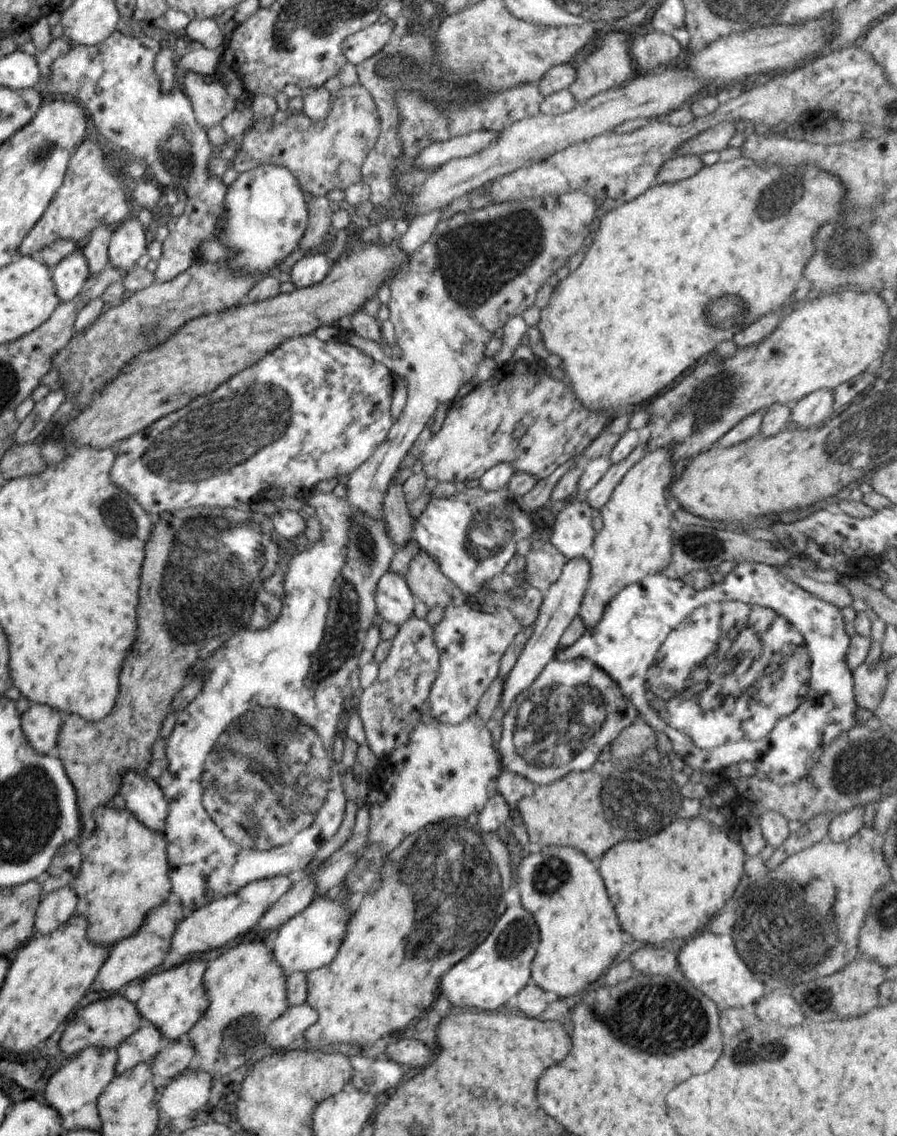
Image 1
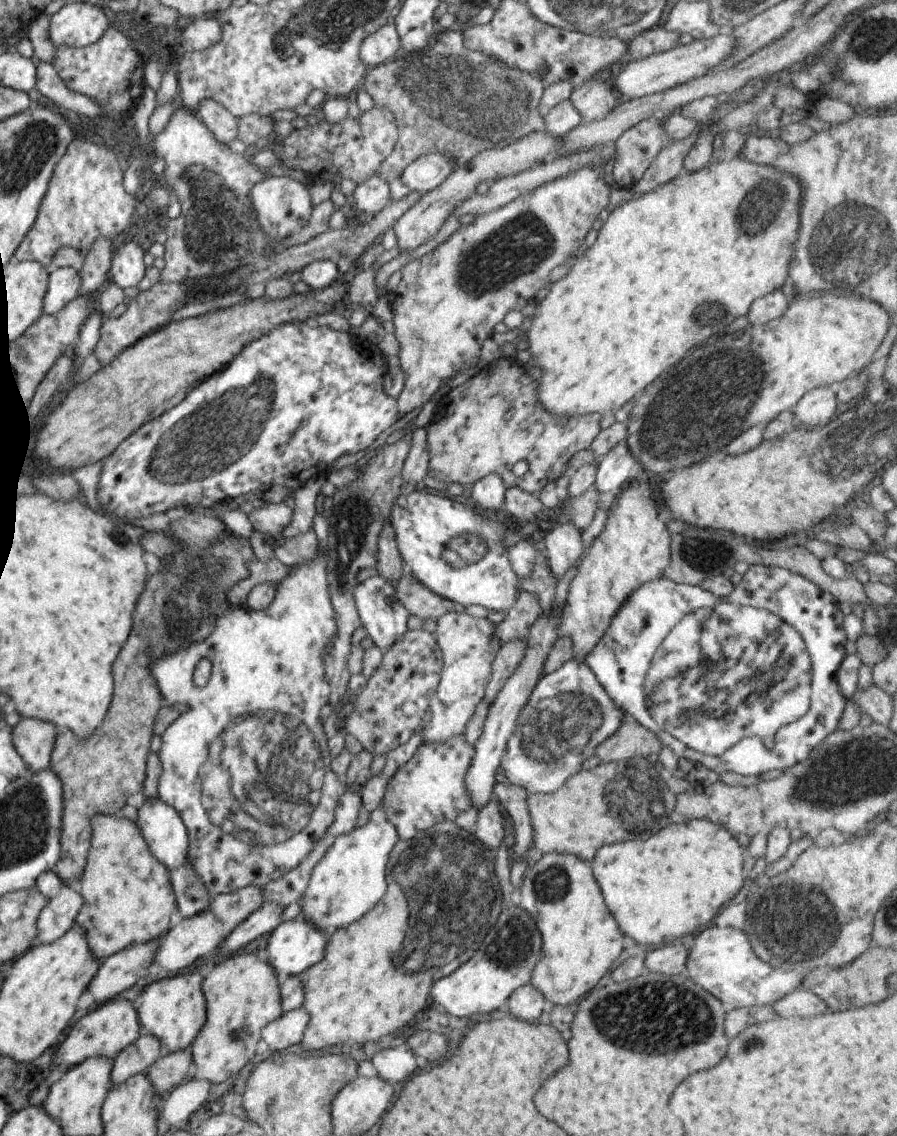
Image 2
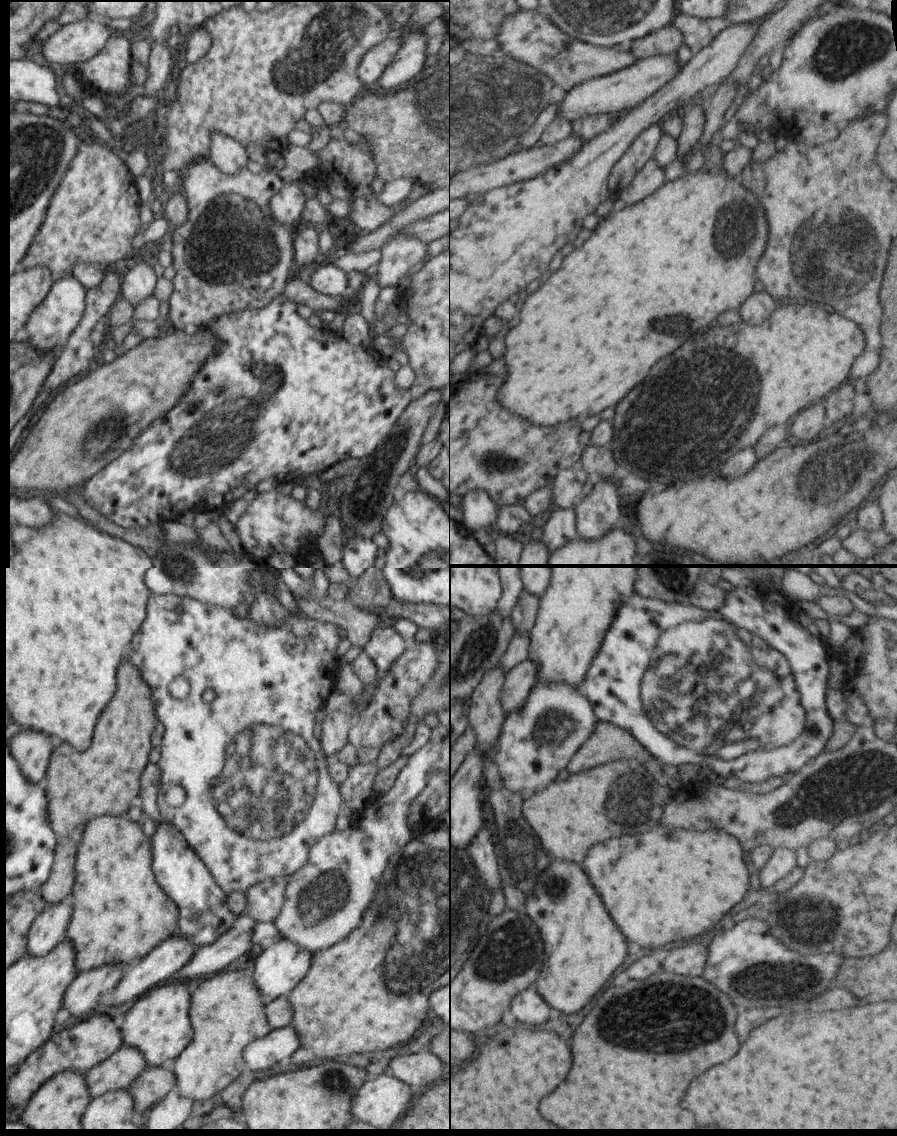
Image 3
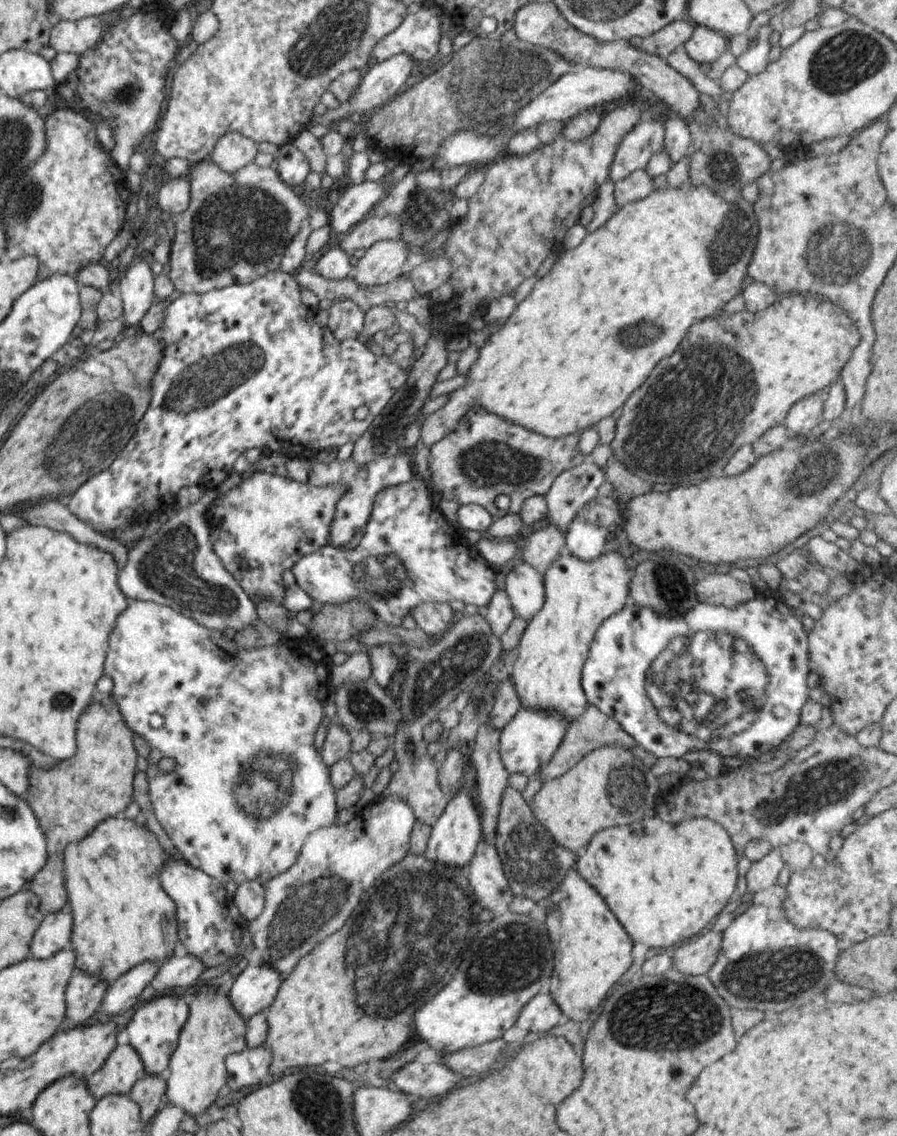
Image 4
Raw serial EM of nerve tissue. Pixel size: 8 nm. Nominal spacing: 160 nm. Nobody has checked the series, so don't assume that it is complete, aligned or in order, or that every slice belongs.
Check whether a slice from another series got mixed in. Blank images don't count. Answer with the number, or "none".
none

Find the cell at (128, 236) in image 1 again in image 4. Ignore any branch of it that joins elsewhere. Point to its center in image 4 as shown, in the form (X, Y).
(137, 289)

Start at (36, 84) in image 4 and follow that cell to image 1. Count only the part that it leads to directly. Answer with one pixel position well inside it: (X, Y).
(20, 71)

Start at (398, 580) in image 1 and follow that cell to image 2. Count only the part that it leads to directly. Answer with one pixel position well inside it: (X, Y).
(385, 618)

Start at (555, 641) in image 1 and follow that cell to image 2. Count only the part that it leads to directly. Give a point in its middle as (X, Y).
(501, 722)

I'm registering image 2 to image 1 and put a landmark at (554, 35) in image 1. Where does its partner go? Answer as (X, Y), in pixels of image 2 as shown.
(564, 43)

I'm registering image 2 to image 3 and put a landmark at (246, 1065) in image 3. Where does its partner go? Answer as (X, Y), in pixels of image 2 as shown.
(245, 1062)

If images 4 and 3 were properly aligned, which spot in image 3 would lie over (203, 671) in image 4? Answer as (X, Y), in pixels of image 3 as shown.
(207, 673)

